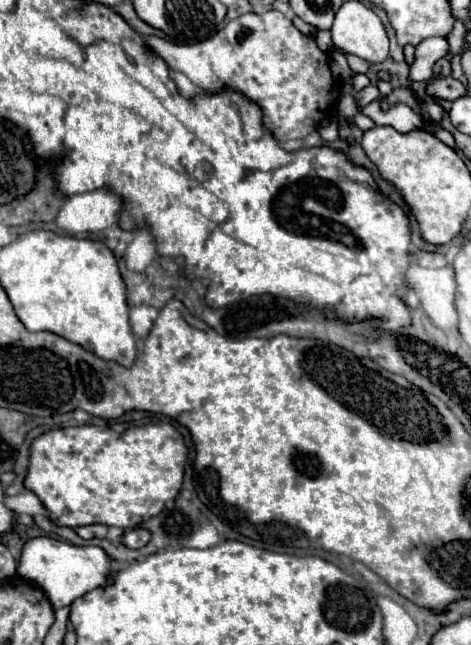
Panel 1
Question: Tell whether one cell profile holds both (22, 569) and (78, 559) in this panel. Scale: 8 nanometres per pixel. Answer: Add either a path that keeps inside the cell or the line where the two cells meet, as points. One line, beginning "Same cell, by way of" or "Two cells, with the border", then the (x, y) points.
Same cell, by way of (57, 567)

